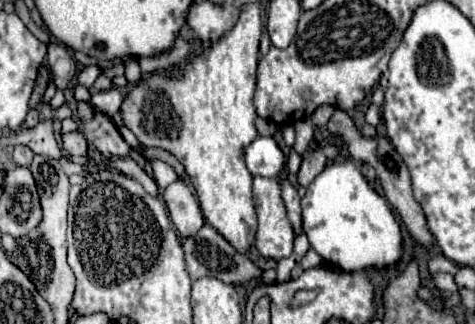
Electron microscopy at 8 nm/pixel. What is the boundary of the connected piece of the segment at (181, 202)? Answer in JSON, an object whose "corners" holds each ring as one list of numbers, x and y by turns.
{"corners":[[177,179,161,193,169,219,181,237,193,237,203,227,203,215,193,189]]}

